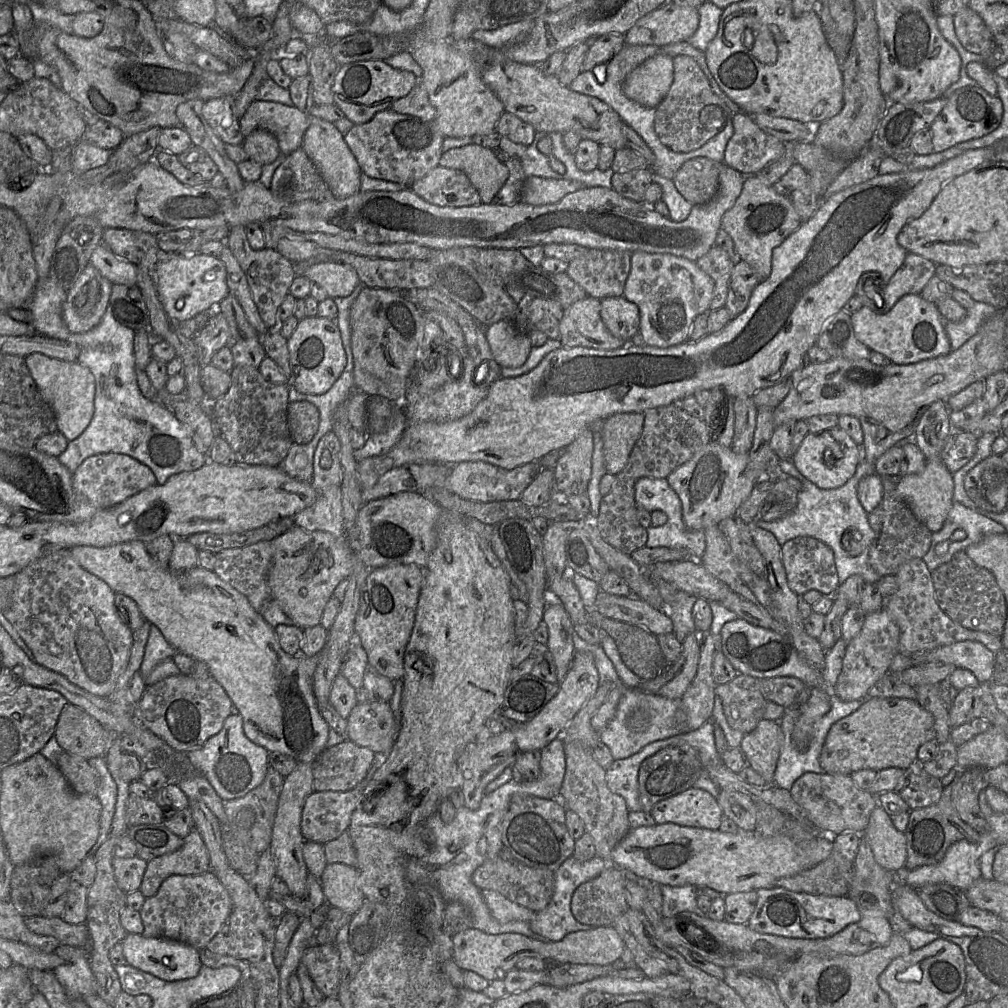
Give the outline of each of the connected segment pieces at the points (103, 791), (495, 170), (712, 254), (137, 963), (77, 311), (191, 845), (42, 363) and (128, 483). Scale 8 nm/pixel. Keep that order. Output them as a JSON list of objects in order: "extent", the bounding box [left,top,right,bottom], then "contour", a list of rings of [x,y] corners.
[{"extent":[87,756,117,855],"contour":[[[98,756],[90,758],[87,761],[100,776],[100,785],[97,791],[97,796],[102,805],[100,834],[98,836],[97,842],[87,854],[94,855],[98,848],[107,839],[111,829],[112,820],[116,809],[117,785],[107,767],[104,757]]]},{"extent":[439,143,509,204],"contour":[[[471,143],[444,152],[439,166],[463,172],[484,204],[493,202],[509,177],[507,167],[497,160],[493,150],[481,144]]]},{"extent":[696,246,736,310],"contour":[[[713,246],[705,255],[696,261],[698,267],[714,282],[710,310],[716,310],[725,305],[731,272],[736,261],[736,258],[717,246]]]},{"extent":[122,933,201,981],"contour":[[[127,933],[122,941],[123,955],[127,965],[149,973],[164,981],[191,979],[198,975],[201,966],[200,950],[172,939],[148,938],[140,934]]]},{"extent":[62,263,111,333],"contour":[[[88,263],[66,289],[62,318],[73,333],[87,332],[104,315],[111,292],[111,282]]]},{"extent":[140,828,210,898],"contour":[[[194,828],[176,851],[156,857],[147,863],[140,890],[146,898],[154,896],[162,882],[171,875],[197,875],[210,869],[206,844]]]},{"extent":[24,352,94,441],"contour":[[[38,352],[30,353],[24,359],[41,396],[55,414],[58,430],[68,441],[76,439],[87,428],[93,417],[94,375],[87,367],[77,361],[67,362]]]},{"extent":[72,453,156,508],"contour":[[[103,453],[86,458],[72,473],[75,491],[97,507],[109,508],[117,505],[140,491],[156,485],[156,477],[149,467],[131,456],[118,453]]]}]

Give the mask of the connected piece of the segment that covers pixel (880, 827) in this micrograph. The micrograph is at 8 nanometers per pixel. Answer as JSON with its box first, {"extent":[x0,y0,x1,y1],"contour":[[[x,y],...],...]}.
{"extent":[863,805,905,873],"contour":[[[880,805],[872,811],[863,836],[870,844],[875,861],[881,867],[892,873],[905,868],[905,833],[895,828],[891,816]]]}

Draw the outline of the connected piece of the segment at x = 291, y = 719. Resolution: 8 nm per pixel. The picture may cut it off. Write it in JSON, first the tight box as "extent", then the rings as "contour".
{"extent":[70,540,330,763],"contour":[[[139,540],[114,544],[107,547],[74,546],[70,548],[73,559],[86,571],[94,574],[106,582],[115,593],[121,593],[132,598],[146,621],[156,625],[166,641],[176,649],[177,653],[185,654],[196,662],[207,665],[210,675],[224,688],[243,718],[243,730],[246,737],[253,743],[260,745],[269,752],[277,752],[292,756],[298,763],[312,763],[327,748],[330,727],[321,716],[317,700],[313,691],[313,676],[318,663],[317,656],[291,656],[284,652],[277,639],[274,627],[270,626],[263,616],[254,610],[247,597],[221,580],[214,571],[195,566],[182,572],[173,572],[169,567],[164,567],[155,561],[145,550],[145,543]]]}

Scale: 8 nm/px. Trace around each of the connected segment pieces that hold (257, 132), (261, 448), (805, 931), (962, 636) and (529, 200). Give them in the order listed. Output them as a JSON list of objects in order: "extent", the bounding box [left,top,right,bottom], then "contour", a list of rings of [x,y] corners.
[{"extent":[242,129,281,165],"contour":[[[255,129],[244,138],[242,144],[249,160],[260,165],[271,164],[281,154],[278,141],[267,130]]]},{"extent":[214,366,293,466],"contour":[[[234,366],[228,390],[215,399],[214,412],[222,436],[239,464],[278,466],[293,441],[287,425],[288,385],[269,382],[252,366]]]},{"extent":[747,886,861,939],"contour":[[[778,886],[759,889],[757,895],[757,905],[747,925],[763,934],[803,939],[829,938],[861,919],[859,908],[848,896],[812,895]]]},{"extent":[884,558,975,655],"contour":[[[913,558],[903,563],[894,574],[898,589],[885,597],[884,609],[900,630],[898,653],[911,655],[962,641],[975,641],[975,631],[952,621],[937,605],[932,572],[923,559]]]},{"extent":[519,176,585,206],"contour":[[[529,176],[522,187],[519,202],[534,206],[551,204],[583,188],[585,186],[582,183],[574,180]]]}]

